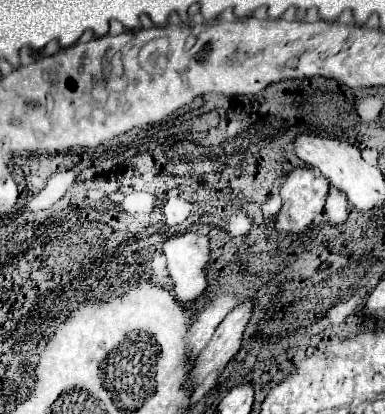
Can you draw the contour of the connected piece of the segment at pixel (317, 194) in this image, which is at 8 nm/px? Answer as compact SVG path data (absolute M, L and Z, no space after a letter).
M296 168L280 188L282 208L274 228L282 236L304 234L314 218L322 214L328 196L328 182L308 168Z

